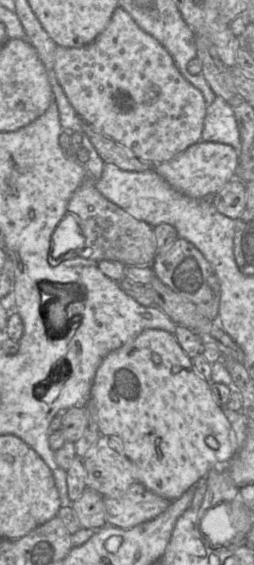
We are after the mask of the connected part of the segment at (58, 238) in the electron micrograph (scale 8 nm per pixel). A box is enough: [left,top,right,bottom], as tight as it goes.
[50,214,84,259]

